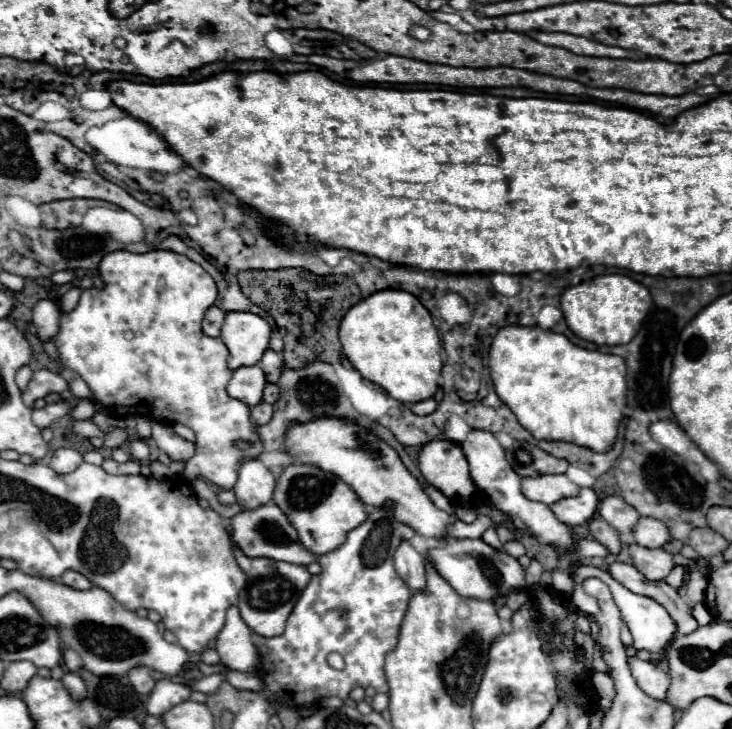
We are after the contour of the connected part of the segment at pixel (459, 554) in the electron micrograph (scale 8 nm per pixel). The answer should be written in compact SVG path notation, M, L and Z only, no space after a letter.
M446 537L446 539L440 539L440 545L436 545L432 549L426 549L424 555L434 565L434 569L462 597L496 599L496 603L502 605L506 593L510 593L512 589L526 587L524 569L520 567L520 563L514 557L506 555L504 551L498 551L498 549L490 547L482 539L456 539L456 537Z

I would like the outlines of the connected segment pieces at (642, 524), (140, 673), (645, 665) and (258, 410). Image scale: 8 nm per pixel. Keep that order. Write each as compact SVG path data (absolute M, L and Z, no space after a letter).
M640 517L640 521L636 523L636 527L632 531L632 539L640 547L654 549L654 547L662 547L666 541L670 541L670 533L662 521L652 519L652 517Z
M136 667L136 671L130 671L128 673L128 679L130 683L134 685L134 689L140 693L140 695L150 695L152 689L154 689L154 679L150 677L150 671L146 667Z
M630 657L630 671L638 687L646 695L658 701L666 701L666 693L670 687L670 675L664 669L660 669L660 665L652 661L640 661L638 657Z
M258 403L258 405L254 405L254 411L252 411L252 419L254 419L254 423L256 425L266 425L268 421L270 421L270 417L272 417L272 405L268 405L268 403Z

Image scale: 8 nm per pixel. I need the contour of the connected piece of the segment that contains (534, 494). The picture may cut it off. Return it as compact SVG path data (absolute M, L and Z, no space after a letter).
M540 475L532 479L522 479L522 493L530 501L540 501L554 505L560 499L578 495L580 487L574 485L566 475Z

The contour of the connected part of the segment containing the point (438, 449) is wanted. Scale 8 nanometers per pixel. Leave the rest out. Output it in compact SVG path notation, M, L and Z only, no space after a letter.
M434 439L422 445L418 455L422 477L436 489L440 489L452 503L468 503L476 485L468 471L468 461L458 443L448 439Z

